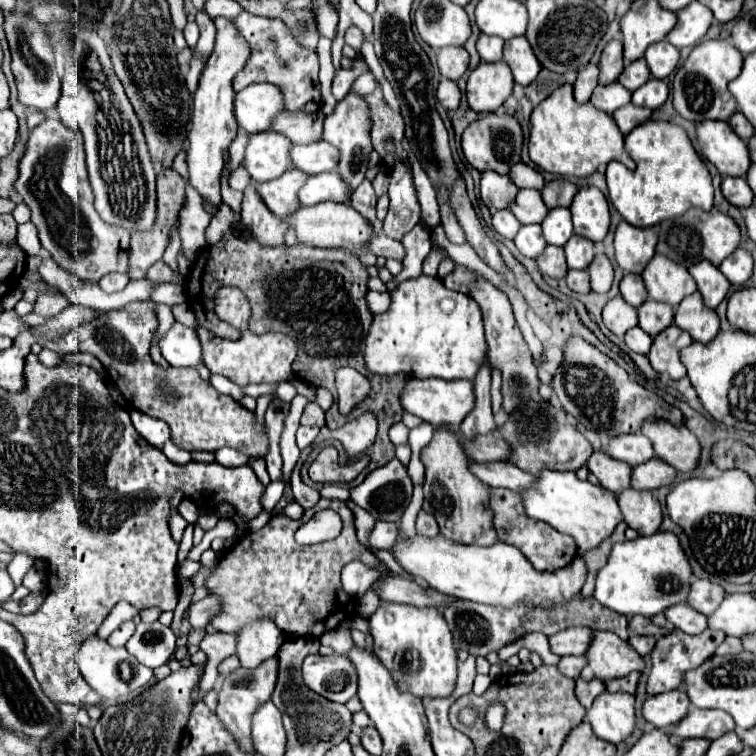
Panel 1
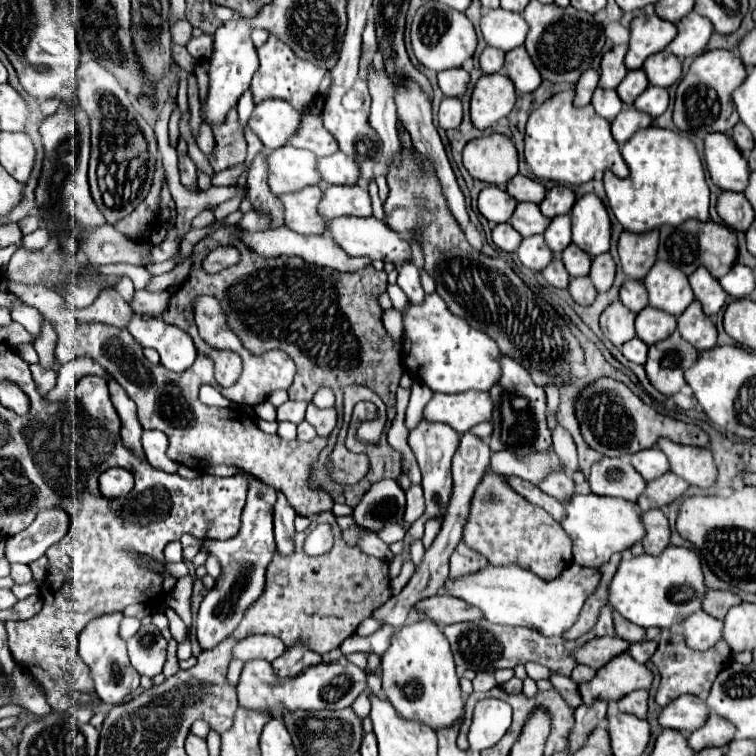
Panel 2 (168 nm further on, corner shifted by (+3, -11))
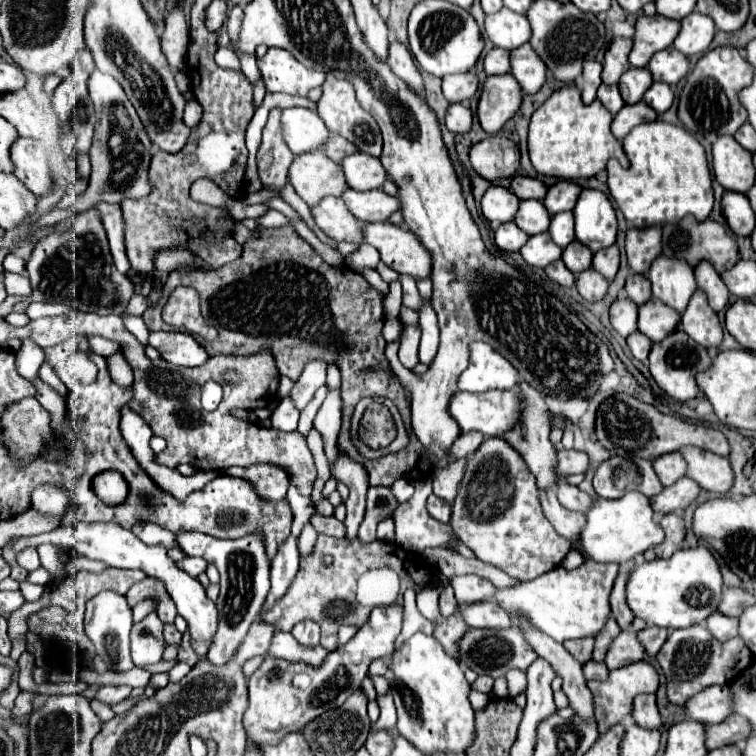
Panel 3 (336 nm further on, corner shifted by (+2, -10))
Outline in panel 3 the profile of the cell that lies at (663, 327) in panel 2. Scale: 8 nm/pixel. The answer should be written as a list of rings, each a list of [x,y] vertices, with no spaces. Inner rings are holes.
[[[654,298],[640,306],[638,310],[638,330],[646,334],[652,342],[662,342],[680,324],[680,314],[670,310],[664,302],[654,302]]]

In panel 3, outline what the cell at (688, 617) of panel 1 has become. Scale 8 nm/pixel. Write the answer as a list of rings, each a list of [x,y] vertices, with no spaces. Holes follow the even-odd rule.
[[[720,612],[712,614],[708,620],[706,620],[706,628],[720,640],[720,642],[726,642],[734,636],[738,636],[738,618],[730,618],[730,616],[724,616]]]

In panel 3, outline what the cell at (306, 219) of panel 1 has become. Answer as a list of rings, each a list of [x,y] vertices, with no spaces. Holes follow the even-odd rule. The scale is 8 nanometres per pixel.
[[[390,222],[366,224],[364,242],[378,248],[382,260],[398,274],[408,274],[414,280],[430,278],[430,254],[410,230]]]

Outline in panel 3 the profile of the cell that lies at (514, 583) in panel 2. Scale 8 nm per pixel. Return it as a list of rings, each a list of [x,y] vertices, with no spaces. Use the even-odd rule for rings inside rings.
[[[584,562],[576,570],[554,568],[530,582],[520,582],[514,588],[498,590],[496,602],[514,616],[522,612],[530,618],[532,626],[552,636],[556,642],[578,640],[578,638],[596,638],[598,632],[610,618],[610,592],[614,578],[618,574],[618,564],[598,564]]]

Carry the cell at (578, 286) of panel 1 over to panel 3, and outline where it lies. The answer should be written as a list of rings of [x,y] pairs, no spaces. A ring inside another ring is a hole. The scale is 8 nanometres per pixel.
[[[588,268],[582,274],[578,274],[576,286],[578,286],[578,292],[580,292],[580,296],[584,300],[588,300],[588,302],[600,302],[606,296],[610,284],[594,268]]]

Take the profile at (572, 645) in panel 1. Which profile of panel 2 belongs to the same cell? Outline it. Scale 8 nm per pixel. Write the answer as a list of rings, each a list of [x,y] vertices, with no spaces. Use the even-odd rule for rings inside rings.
[[[599,637],[599,639],[591,639],[585,645],[573,649],[571,657],[581,665],[589,665],[593,669],[599,669],[611,657],[627,651],[627,647],[629,647],[629,643],[619,637]]]

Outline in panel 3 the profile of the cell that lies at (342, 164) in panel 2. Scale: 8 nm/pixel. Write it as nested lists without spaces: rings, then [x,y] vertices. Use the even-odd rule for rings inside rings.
[[[356,152],[342,160],[346,182],[354,190],[376,190],[382,188],[388,174],[378,158]]]

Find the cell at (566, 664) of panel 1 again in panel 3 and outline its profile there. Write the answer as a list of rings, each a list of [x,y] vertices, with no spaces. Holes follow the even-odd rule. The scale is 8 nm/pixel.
[[[590,660],[588,664],[584,664],[584,676],[588,680],[606,680],[608,678],[608,668],[606,668],[604,662]]]

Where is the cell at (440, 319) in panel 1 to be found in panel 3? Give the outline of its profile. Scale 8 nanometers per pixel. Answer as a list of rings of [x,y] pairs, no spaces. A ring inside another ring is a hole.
[[[474,342],[470,346],[470,364],[460,374],[458,390],[464,392],[488,392],[488,390],[512,390],[518,388],[520,376],[514,366],[500,356],[492,346]]]

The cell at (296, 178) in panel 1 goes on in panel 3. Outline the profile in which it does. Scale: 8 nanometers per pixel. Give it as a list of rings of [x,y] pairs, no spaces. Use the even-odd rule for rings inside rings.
[[[324,198],[322,204],[312,208],[312,216],[324,234],[332,240],[346,240],[354,244],[362,242],[362,222],[354,218],[350,210],[346,210],[342,198]]]

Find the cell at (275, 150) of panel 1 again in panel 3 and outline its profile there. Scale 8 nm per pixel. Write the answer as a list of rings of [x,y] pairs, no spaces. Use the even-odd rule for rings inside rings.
[[[320,150],[296,156],[288,180],[308,206],[316,206],[326,196],[342,196],[348,188],[342,166],[326,158]]]

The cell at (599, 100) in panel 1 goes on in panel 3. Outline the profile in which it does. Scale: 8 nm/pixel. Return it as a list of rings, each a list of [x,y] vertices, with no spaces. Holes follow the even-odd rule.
[[[600,84],[600,88],[598,88],[598,100],[600,100],[612,114],[616,114],[616,112],[624,106],[624,100],[622,100],[622,96],[620,96],[620,92],[618,92],[618,84],[614,84],[614,86]]]

